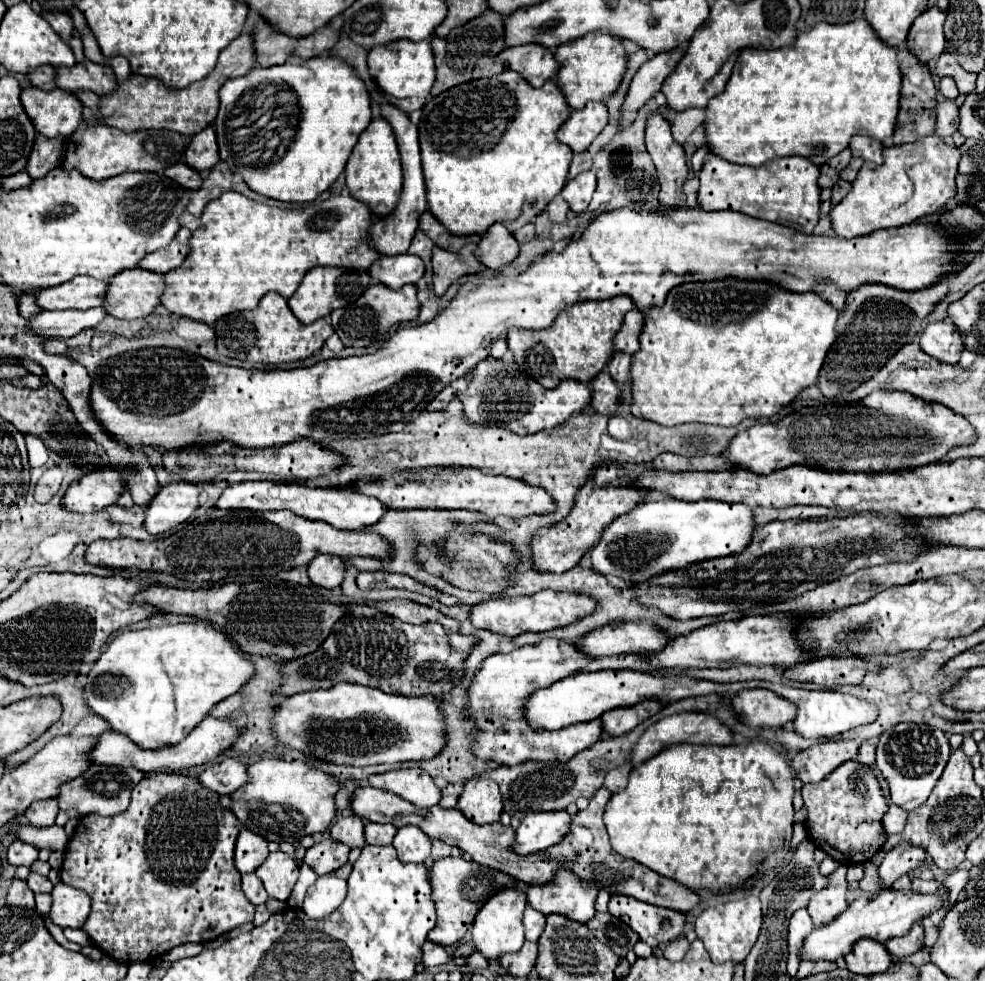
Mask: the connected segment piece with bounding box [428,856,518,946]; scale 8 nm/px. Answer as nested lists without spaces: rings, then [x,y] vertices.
[[[442,858],[436,860],[434,866],[430,868],[430,882],[432,882],[432,900],[436,904],[436,914],[438,914],[438,922],[434,926],[434,930],[428,934],[428,940],[440,944],[440,946],[450,946],[456,944],[464,938],[468,926],[474,922],[474,916],[478,914],[478,910],[488,902],[488,898],[492,898],[496,892],[504,890],[504,888],[518,888],[518,880],[494,870],[494,868],[486,868],[480,864],[474,864],[468,858]]]

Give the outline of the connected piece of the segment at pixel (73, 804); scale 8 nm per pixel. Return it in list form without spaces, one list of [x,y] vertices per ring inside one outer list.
[[[96,764],[90,766],[86,772],[82,772],[74,780],[60,786],[60,794],[56,796],[58,808],[60,808],[60,812],[56,816],[56,824],[64,826],[70,818],[84,818],[88,814],[112,816],[112,814],[124,812],[130,804],[132,788],[142,778],[144,778],[144,774],[140,770],[134,770],[134,768],[120,770],[120,768],[106,768],[106,766],[96,766]]]

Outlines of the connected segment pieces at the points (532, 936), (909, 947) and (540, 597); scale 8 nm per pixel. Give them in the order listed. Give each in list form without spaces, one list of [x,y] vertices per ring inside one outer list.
[[[526,906],[524,910],[524,934],[526,934],[526,940],[530,942],[536,942],[544,930],[544,924],[546,924],[546,916],[540,914],[538,910],[534,910],[532,906]]]
[[[914,924],[908,934],[886,942],[886,948],[892,954],[892,958],[906,958],[906,956],[918,952],[922,948],[922,944],[924,944],[924,928],[922,928],[922,924]]]
[[[542,590],[534,596],[516,596],[516,598],[496,598],[470,606],[470,622],[474,628],[484,628],[504,636],[520,636],[524,632],[544,632],[558,626],[568,626],[578,618],[592,614],[594,600],[584,594],[570,592],[552,592]]]

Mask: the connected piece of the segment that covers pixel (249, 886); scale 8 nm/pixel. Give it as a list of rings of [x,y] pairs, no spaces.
[[[246,874],[246,876],[242,876],[242,890],[244,890],[244,894],[246,894],[246,898],[252,902],[252,904],[264,904],[266,900],[268,900],[268,894],[266,894],[266,890],[264,890],[264,886],[262,886],[262,882],[258,880],[258,876],[256,874]]]

